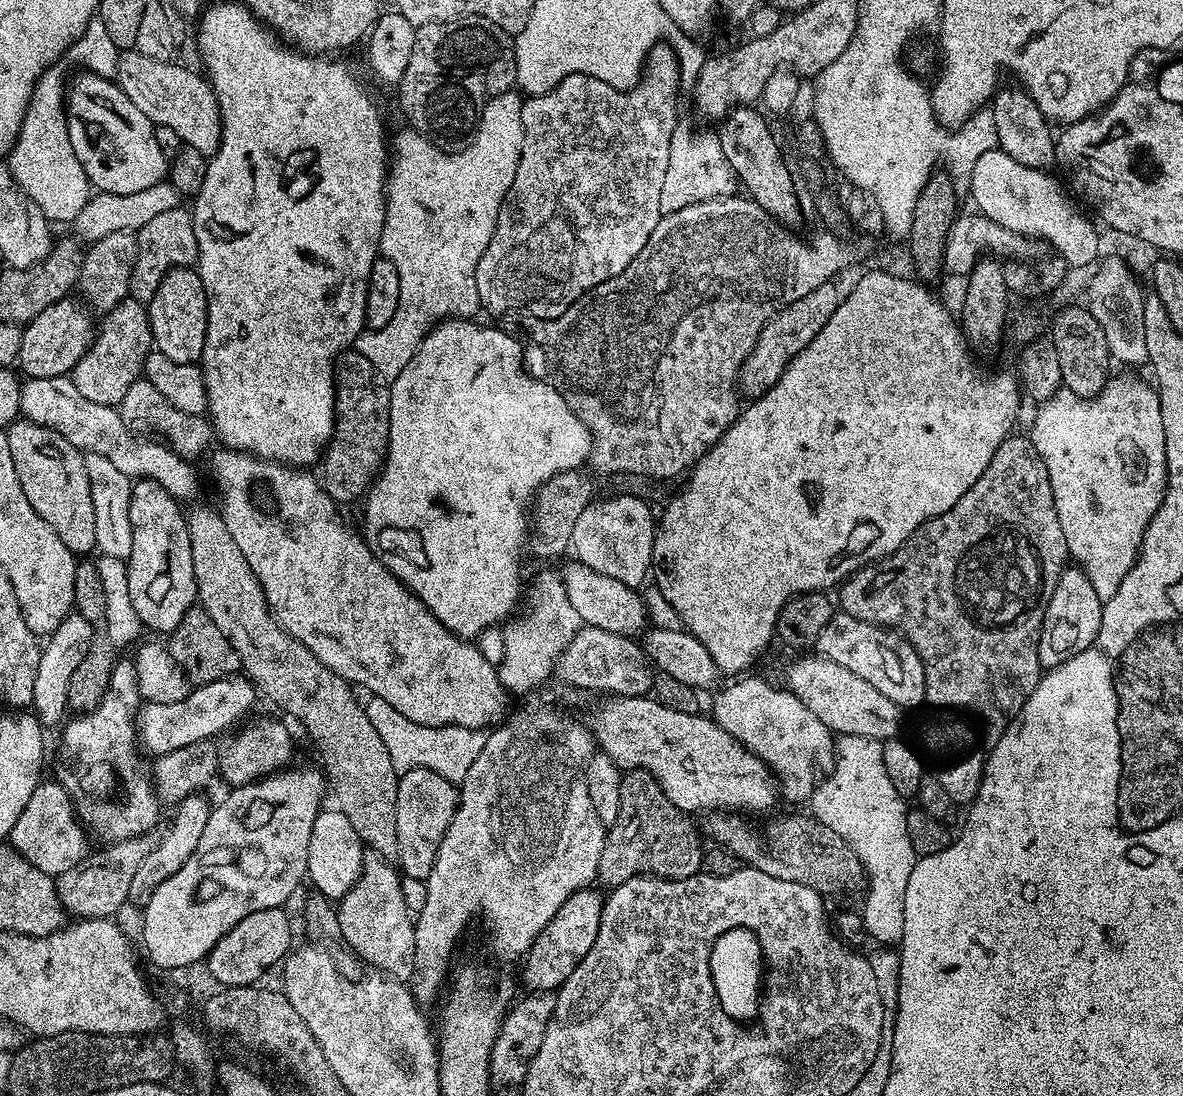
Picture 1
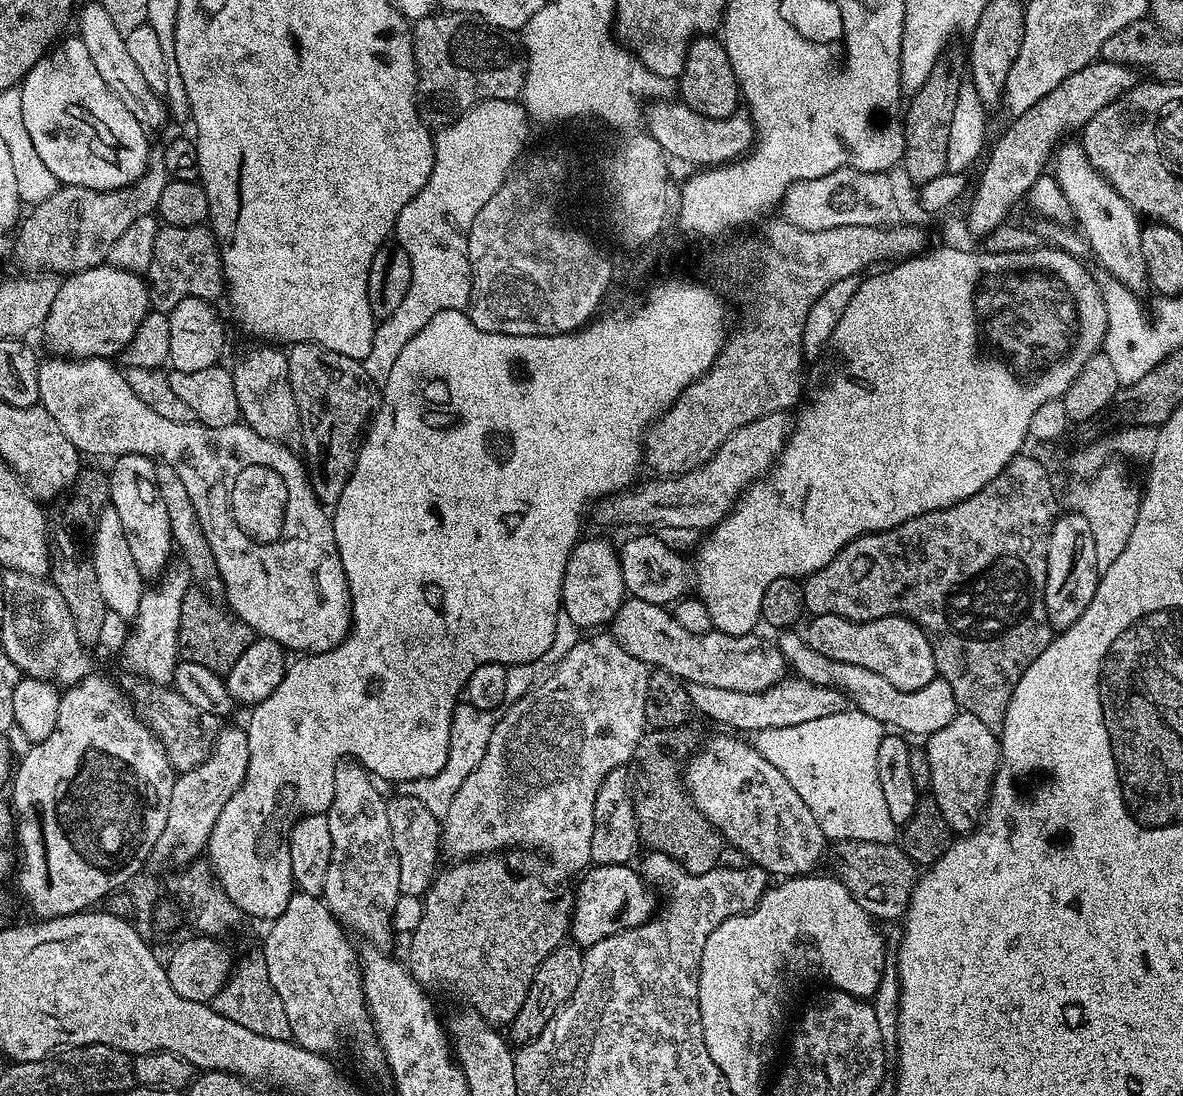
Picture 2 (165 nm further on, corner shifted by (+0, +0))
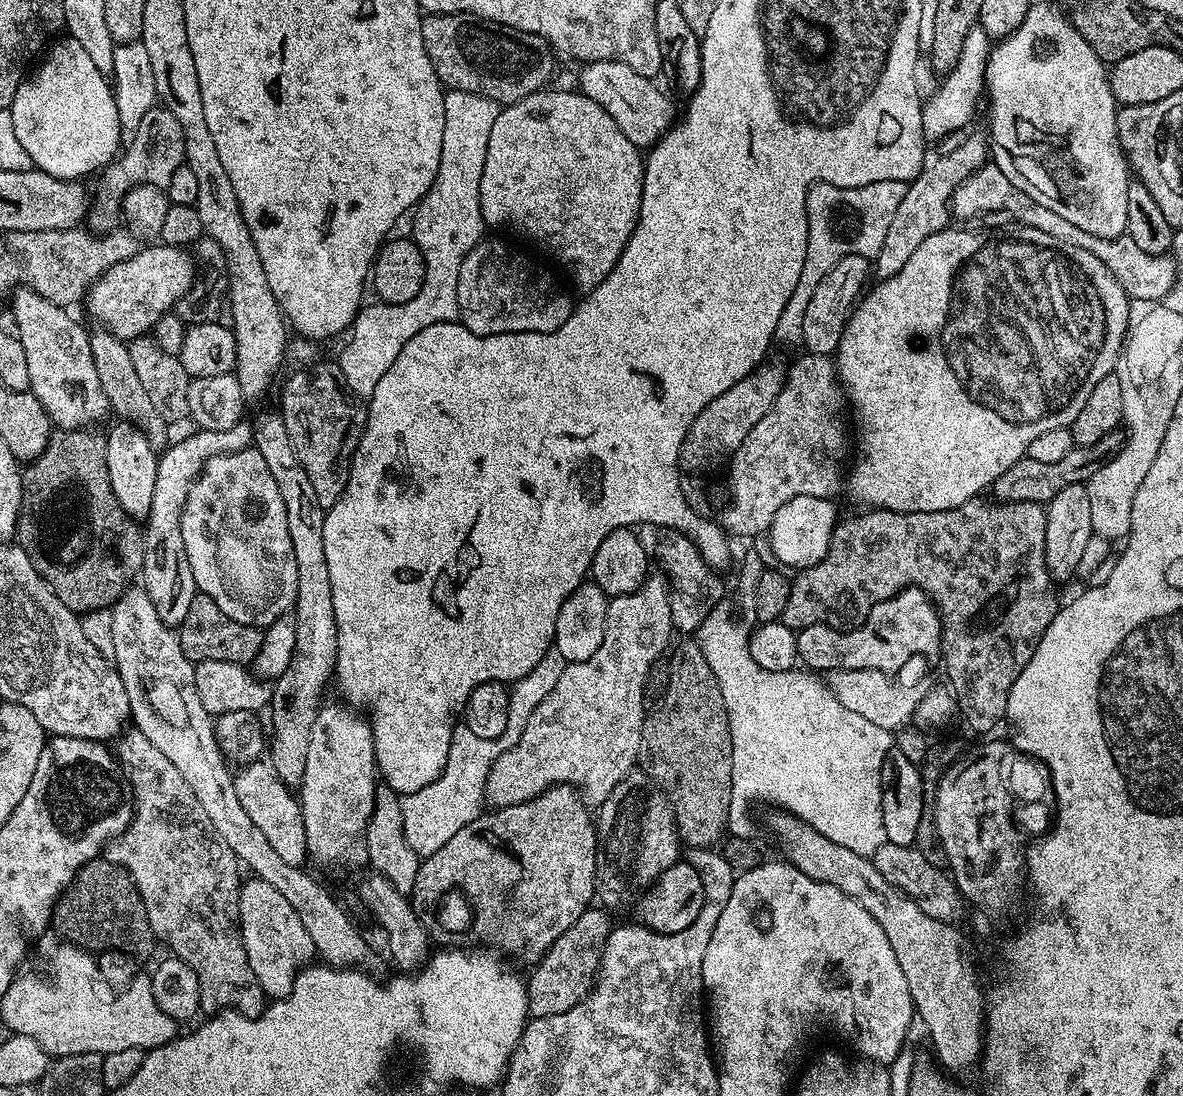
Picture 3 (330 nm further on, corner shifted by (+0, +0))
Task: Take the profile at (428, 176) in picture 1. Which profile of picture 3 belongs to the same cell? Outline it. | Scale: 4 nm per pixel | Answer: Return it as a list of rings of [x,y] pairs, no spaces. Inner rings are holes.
[[[455,90],[445,91],[444,109],[446,110],[446,126],[442,130],[442,158],[438,166],[436,181],[430,190],[420,199],[414,209],[416,221],[412,224],[411,239],[415,240],[418,250],[424,259],[424,281],[422,290],[410,298],[410,302],[401,304],[365,303],[356,313],[350,331],[347,333],[348,341],[340,352],[338,372],[344,381],[344,387],[357,398],[370,398],[374,394],[374,386],[386,375],[386,370],[394,366],[394,358],[402,354],[402,346],[418,334],[418,330],[426,330],[426,326],[434,326],[438,322],[456,322],[460,319],[458,306],[458,274],[462,270],[462,262],[466,254],[475,244],[479,244],[486,232],[486,225],[482,218],[480,205],[480,191],[482,190],[482,166],[486,166],[486,148],[490,146],[490,130],[494,127],[494,118],[498,118],[501,105],[496,101]]]

